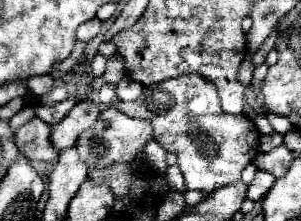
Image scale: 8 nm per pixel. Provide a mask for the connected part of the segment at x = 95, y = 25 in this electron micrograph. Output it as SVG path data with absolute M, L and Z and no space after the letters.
M92 18L92 20L84 22L82 26L78 26L78 30L76 30L76 38L82 40L82 42L88 42L88 40L92 40L94 36L98 36L100 30L102 30L102 22L100 22L98 18Z

